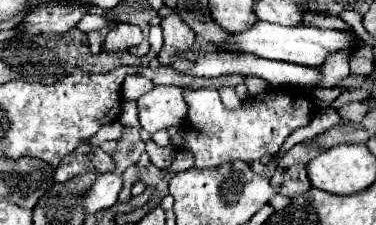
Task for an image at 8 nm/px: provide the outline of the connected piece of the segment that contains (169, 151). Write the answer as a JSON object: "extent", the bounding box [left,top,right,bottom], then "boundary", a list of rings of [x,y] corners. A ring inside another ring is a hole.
{"extent":[146,139,176,169],"boundary":[[[152,139],[146,141],[146,153],[158,169],[168,169],[176,157],[176,151],[172,147],[158,147]]]}

